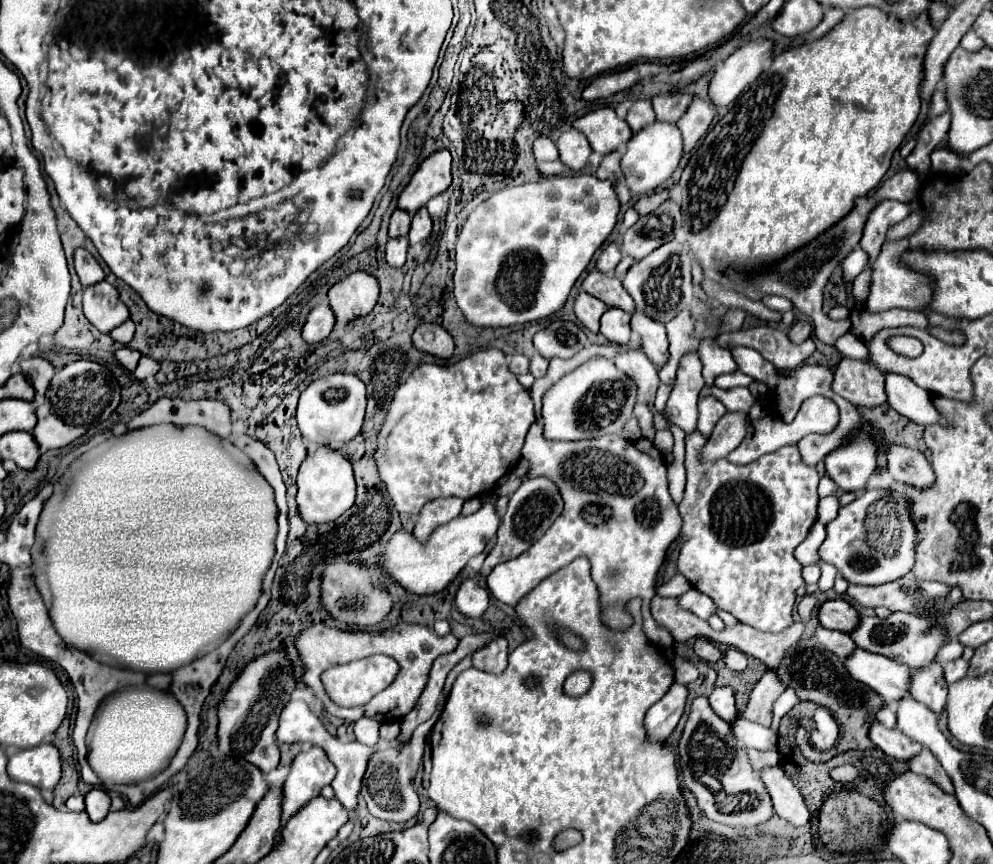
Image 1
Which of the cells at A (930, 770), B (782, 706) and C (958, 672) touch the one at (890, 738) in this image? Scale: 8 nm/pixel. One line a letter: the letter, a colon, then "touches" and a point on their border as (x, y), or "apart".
A: touches (915, 755)
B: apart
C: apart

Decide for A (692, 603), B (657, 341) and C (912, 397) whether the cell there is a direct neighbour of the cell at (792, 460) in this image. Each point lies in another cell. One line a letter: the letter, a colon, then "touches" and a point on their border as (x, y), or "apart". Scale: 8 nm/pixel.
A: touches (706, 595)
B: apart
C: apart

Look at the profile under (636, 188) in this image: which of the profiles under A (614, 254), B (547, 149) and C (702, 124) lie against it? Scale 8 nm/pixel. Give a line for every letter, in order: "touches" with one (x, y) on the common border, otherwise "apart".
A: apart
B: apart
C: touches (680, 137)

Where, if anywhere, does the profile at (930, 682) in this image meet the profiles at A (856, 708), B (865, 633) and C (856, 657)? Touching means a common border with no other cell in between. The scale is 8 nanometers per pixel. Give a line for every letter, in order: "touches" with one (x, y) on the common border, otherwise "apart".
A: apart
B: touches (922, 667)
C: touches (909, 683)

